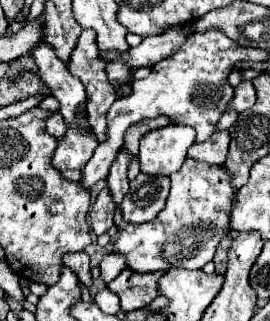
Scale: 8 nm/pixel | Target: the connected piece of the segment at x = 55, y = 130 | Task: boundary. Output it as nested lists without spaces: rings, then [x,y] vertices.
[[[52,114],[52,116],[48,118],[48,122],[46,122],[46,130],[48,130],[52,136],[56,136],[58,140],[64,138],[64,134],[66,134],[66,124],[64,124],[62,116],[60,116],[60,114]]]

